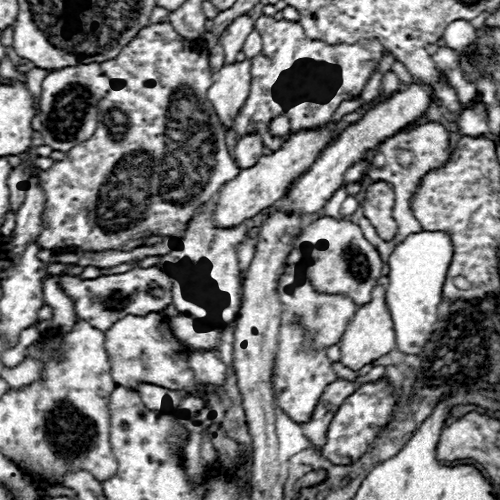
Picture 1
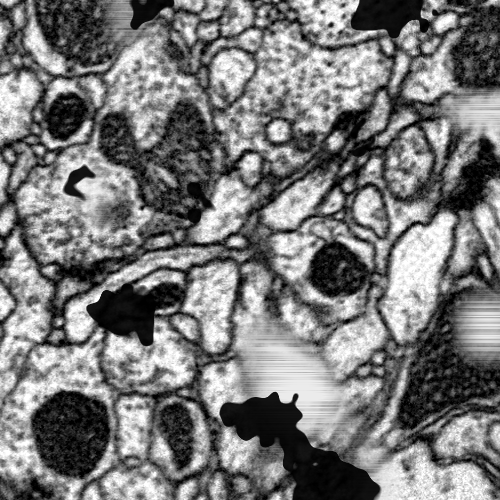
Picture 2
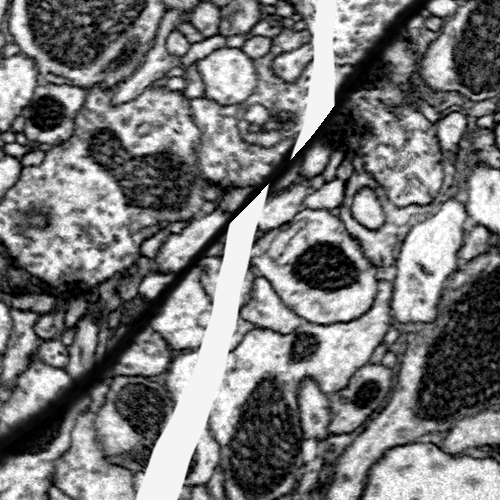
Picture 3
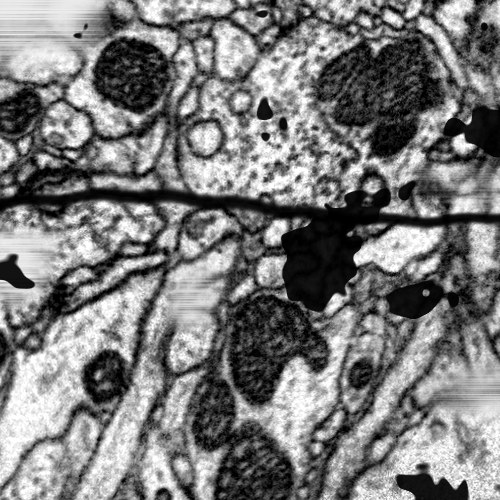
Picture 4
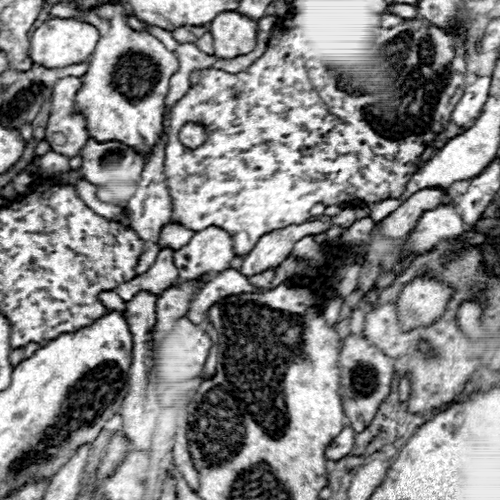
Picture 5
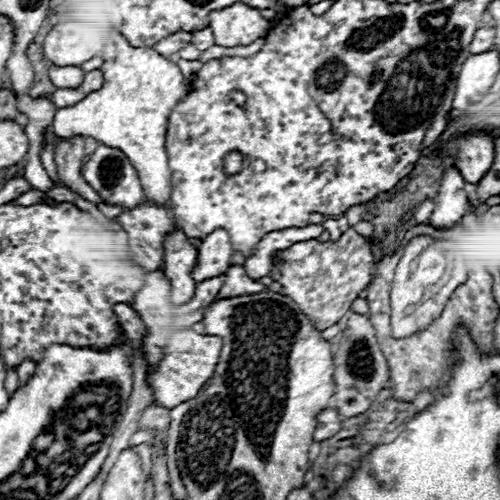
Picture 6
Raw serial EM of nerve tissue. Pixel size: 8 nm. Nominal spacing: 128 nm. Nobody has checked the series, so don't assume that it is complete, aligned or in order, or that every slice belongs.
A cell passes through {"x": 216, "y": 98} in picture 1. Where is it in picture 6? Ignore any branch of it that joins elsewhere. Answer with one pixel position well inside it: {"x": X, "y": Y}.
{"x": 238, "y": 26}

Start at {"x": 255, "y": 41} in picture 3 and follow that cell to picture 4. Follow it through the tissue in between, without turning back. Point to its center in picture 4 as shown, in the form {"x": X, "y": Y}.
{"x": 253, "y": 21}

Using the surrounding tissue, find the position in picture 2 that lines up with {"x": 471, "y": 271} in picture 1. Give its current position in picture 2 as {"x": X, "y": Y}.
{"x": 468, "y": 267}

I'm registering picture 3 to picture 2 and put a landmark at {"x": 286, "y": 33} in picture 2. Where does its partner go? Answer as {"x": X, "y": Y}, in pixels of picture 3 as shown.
{"x": 294, "y": 46}

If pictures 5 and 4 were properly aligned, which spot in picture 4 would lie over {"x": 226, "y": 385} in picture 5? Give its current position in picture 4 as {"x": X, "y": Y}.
{"x": 223, "y": 384}

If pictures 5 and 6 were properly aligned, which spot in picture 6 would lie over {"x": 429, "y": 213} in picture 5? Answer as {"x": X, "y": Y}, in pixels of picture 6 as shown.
{"x": 426, "y": 212}

